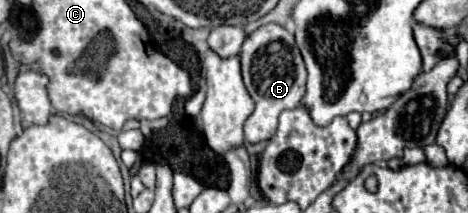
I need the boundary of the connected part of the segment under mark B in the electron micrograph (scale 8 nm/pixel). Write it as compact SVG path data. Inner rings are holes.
M266 24L258 30L250 32L240 50L242 78L248 94L256 102L256 110L244 122L246 142L262 142L270 140L278 126L278 116L284 110L294 110L300 106L306 94L306 68L296 46L294 34L290 34L280 24Z

